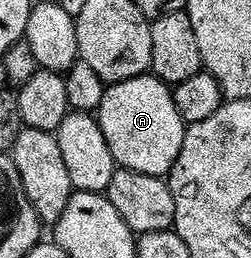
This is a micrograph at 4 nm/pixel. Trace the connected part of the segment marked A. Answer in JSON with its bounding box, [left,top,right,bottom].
[97,74,188,179]

